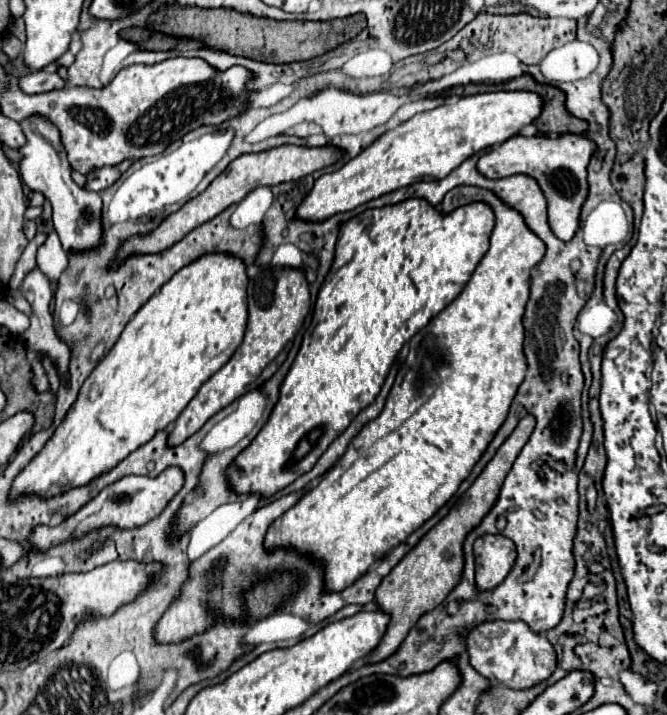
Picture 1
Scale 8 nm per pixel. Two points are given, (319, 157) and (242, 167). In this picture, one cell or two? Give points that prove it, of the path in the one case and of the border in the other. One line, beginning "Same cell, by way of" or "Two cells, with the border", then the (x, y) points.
Same cell, by way of (280, 164)

